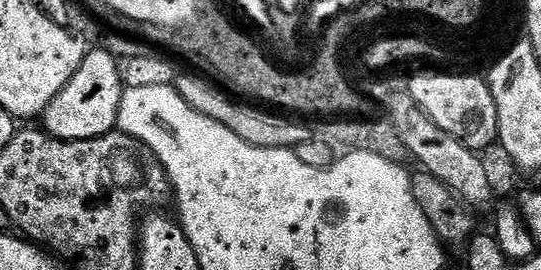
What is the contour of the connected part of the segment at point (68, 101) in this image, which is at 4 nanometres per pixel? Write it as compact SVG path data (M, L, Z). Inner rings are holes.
M104 47L90 48L85 54L80 71L69 80L67 87L45 110L44 132L60 141L86 141L106 137L117 129L117 117L120 115L121 100L126 90L123 69L118 58Z

